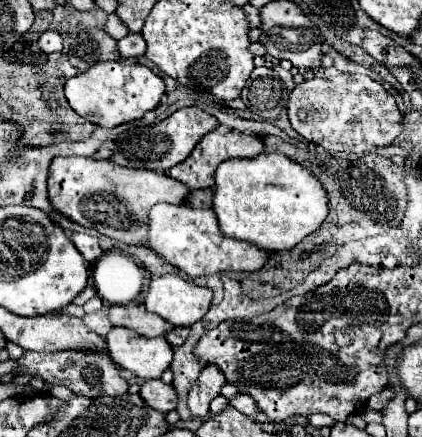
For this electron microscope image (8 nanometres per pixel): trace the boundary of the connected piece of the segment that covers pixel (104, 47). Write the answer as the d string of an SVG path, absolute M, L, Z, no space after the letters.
M89 28L81 32L73 42L67 52L67 58L71 66L75 66L79 72L85 72L97 62L103 60L121 60L115 40L107 36L101 28Z

